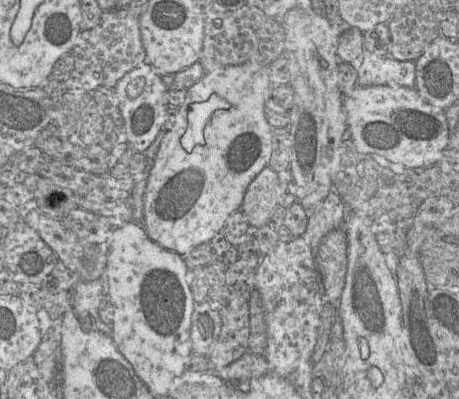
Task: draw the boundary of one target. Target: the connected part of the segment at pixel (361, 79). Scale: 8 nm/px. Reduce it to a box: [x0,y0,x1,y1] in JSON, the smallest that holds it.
[357,49,415,88]

